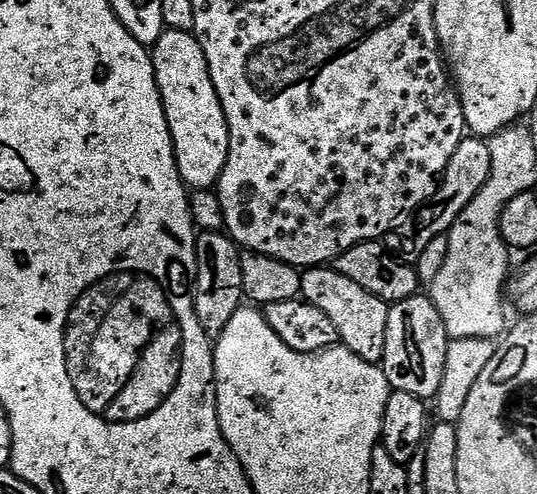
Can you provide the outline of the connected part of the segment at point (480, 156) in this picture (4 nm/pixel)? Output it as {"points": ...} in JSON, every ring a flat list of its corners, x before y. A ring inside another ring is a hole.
{"points":[[473,135,463,137,460,147,456,147,444,171,442,180,438,182,437,191,431,195,429,202,414,214,409,223,395,232,386,234,384,238,386,248,401,261,417,263,420,255,424,255,424,247,428,247,432,239,446,236,450,232,452,223,456,223,460,211,464,211,464,207,468,207,468,203,476,199,476,191,480,191,480,187,488,183,488,171,492,171,489,144,481,137]]}

